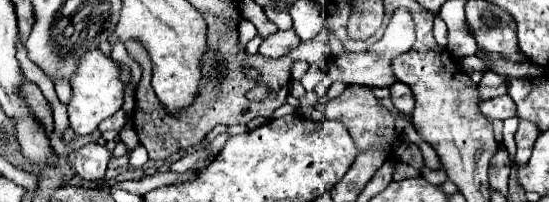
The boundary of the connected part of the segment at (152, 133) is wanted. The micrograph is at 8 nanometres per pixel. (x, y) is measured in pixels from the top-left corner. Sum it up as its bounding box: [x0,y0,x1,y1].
[126,16,329,160]

